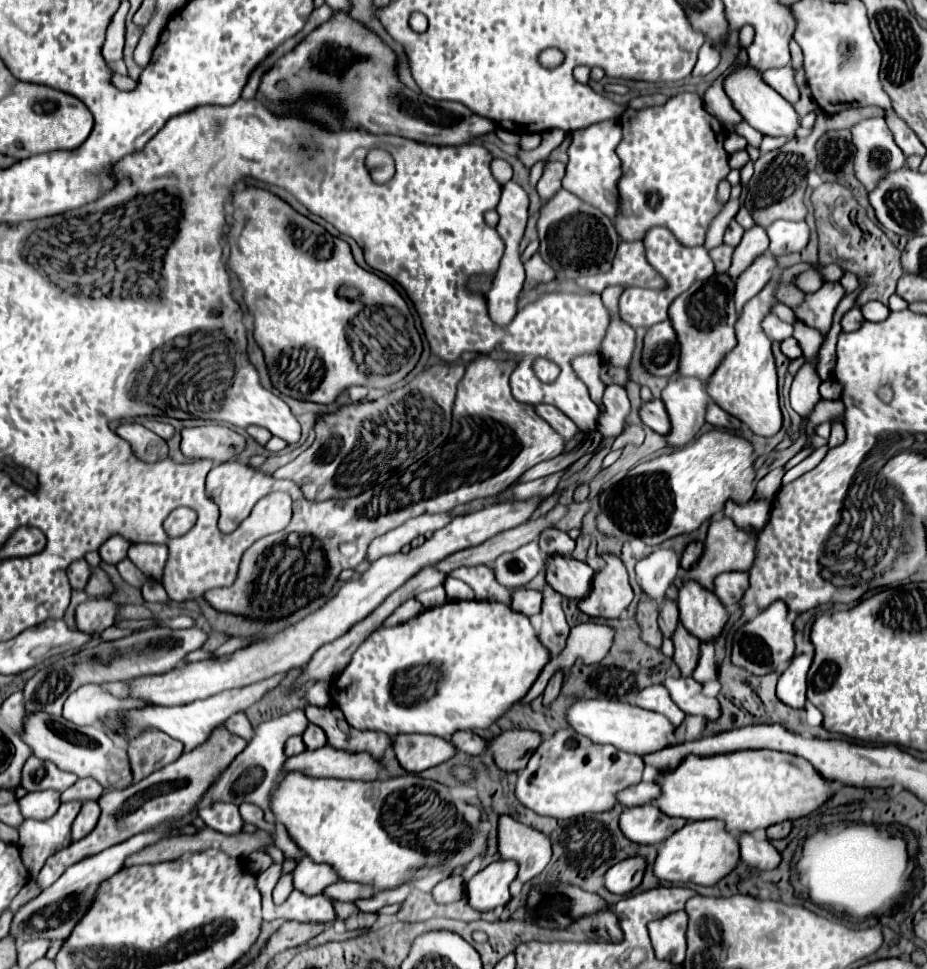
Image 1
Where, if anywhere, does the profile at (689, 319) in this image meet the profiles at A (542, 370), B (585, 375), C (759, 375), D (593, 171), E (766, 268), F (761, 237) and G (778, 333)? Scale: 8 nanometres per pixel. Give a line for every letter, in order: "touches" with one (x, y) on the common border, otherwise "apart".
A: apart
B: apart
C: touches (729, 350)
D: apart
E: touches (734, 297)
F: touches (730, 275)
G: apart

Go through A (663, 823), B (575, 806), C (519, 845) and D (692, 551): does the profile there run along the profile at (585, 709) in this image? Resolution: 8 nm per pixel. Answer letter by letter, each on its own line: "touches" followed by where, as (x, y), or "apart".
A: apart
B: touches (604, 744)
C: apart
D: apart

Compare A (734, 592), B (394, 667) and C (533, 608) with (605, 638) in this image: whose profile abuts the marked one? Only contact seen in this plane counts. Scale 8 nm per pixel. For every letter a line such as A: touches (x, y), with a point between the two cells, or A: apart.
A: apart
B: touches (533, 682)
C: apart

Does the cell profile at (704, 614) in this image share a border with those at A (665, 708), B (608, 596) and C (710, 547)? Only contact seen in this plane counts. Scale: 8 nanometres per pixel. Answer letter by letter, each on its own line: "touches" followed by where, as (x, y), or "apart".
A: apart
B: apart
C: touches (699, 583)

